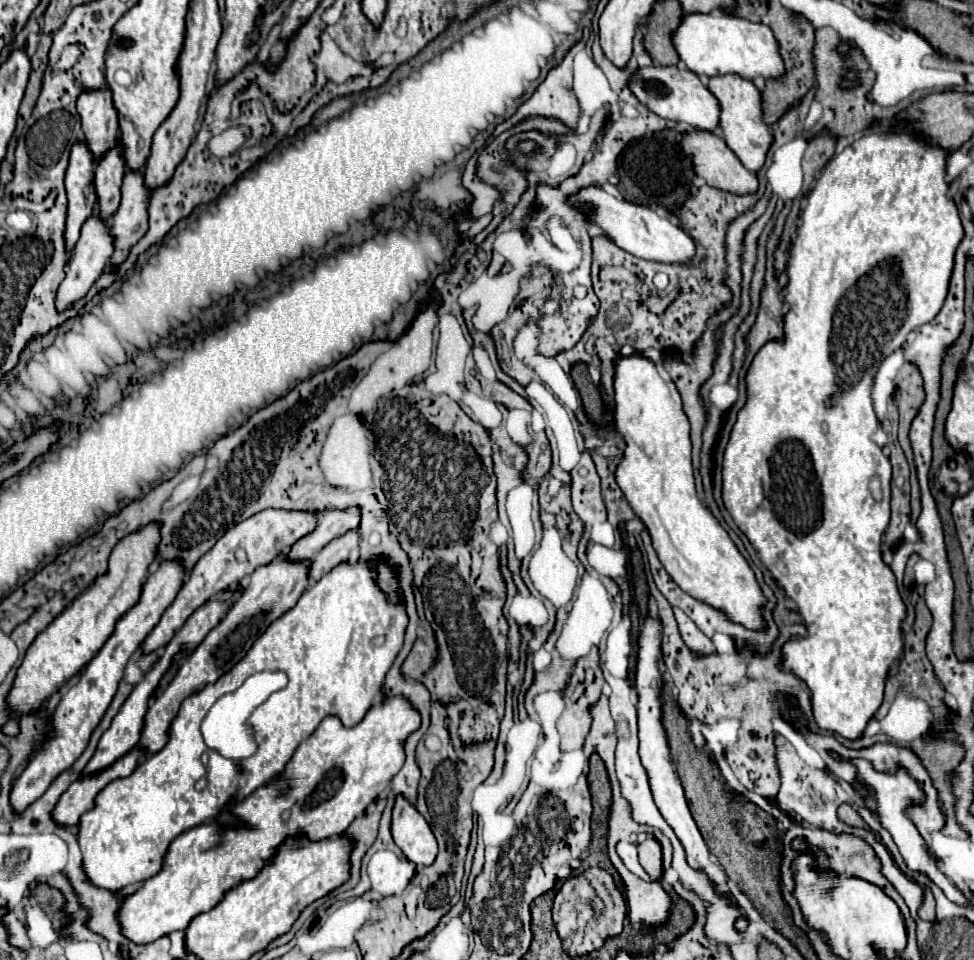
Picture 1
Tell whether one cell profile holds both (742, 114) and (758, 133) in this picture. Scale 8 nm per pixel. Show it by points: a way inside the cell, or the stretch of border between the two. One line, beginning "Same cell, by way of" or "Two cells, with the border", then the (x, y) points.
Same cell, by way of (747, 126)

